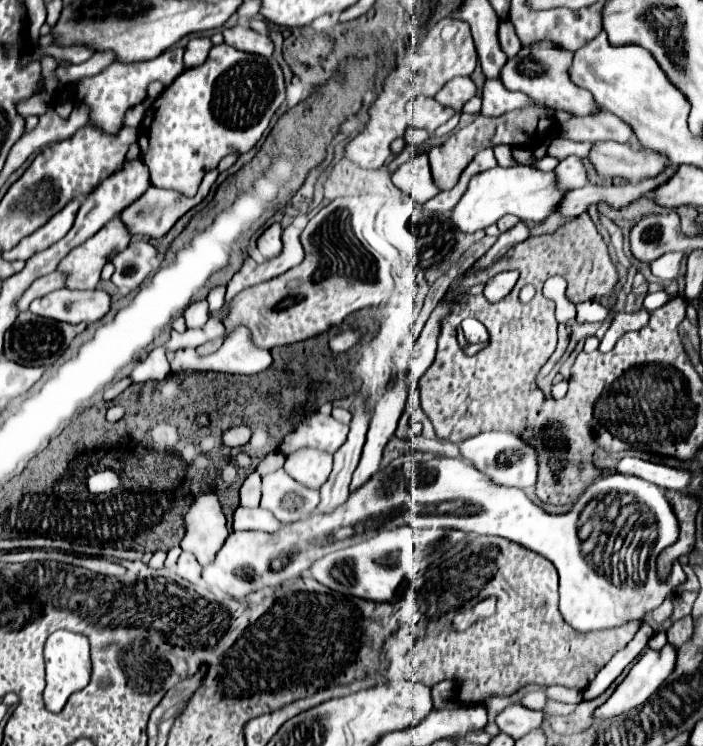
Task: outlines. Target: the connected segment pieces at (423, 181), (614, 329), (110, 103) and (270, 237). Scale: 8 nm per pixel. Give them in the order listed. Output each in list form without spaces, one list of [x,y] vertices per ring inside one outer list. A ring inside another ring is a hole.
[[[416,155],[408,163],[400,165],[392,173],[392,183],[420,205],[432,199],[440,191],[432,181],[432,173],[430,173],[426,155]]]
[[[638,311],[638,313],[614,313],[614,323],[600,341],[600,351],[612,351],[614,343],[626,333],[626,331],[638,331],[650,321],[648,311]]]
[[[172,47],[160,57],[144,63],[134,63],[134,65],[124,65],[124,63],[112,63],[104,71],[100,71],[94,77],[84,77],[76,81],[76,89],[72,89],[72,97],[90,109],[90,119],[86,127],[98,127],[106,135],[116,135],[124,127],[124,115],[130,107],[138,105],[146,97],[146,89],[152,81],[162,81],[164,85],[170,85],[182,71],[182,47]]]
[[[274,223],[268,227],[262,237],[258,239],[258,249],[266,259],[274,259],[274,255],[280,255],[282,251],[282,227],[280,223]]]

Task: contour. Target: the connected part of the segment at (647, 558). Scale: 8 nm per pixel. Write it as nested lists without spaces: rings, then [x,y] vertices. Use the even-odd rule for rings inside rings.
[[[398,457],[386,469],[380,469],[362,489],[350,493],[350,499],[328,515],[312,515],[306,521],[296,521],[294,525],[286,525],[278,535],[234,531],[218,551],[214,563],[204,569],[204,579],[236,595],[238,573],[246,567],[268,569],[274,559],[288,557],[286,575],[294,577],[336,549],[362,543],[362,539],[370,539],[378,531],[400,525],[452,527],[476,535],[496,535],[550,559],[560,575],[560,613],[576,631],[610,629],[638,619],[640,628],[628,643],[627,652],[612,657],[590,687],[582,691],[584,699],[602,695],[646,649],[652,635],[656,635],[646,623],[646,617],[662,605],[676,585],[686,581],[680,563],[674,563],[664,583],[656,577],[656,557],[678,539],[678,521],[662,489],[654,483],[614,473],[590,485],[568,513],[548,515],[524,491],[494,485],[462,457],[434,457],[420,465],[412,457]],[[624,541],[626,549],[618,549],[620,545],[624,547]]]

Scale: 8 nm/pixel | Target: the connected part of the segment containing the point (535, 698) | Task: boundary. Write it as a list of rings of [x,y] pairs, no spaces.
[[[532,691],[528,693],[524,699],[522,699],[522,705],[528,707],[528,709],[544,709],[546,707],[546,693],[544,691]]]

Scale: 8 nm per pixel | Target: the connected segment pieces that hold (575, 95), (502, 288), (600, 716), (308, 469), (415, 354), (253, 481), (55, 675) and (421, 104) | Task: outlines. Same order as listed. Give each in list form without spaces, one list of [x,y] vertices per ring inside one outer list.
[[[542,41],[528,47],[522,47],[522,51],[508,59],[506,67],[502,69],[500,81],[510,91],[522,91],[536,99],[540,105],[546,105],[550,109],[562,109],[566,113],[572,113],[574,117],[584,117],[598,113],[598,103],[594,103],[594,97],[590,91],[580,89],[578,85],[570,83],[570,59],[574,57],[574,51],[562,49],[554,43]]]
[[[504,271],[504,273],[496,275],[494,279],[490,279],[490,283],[486,283],[484,297],[490,303],[498,303],[514,289],[516,281],[518,281],[518,271]]]
[[[666,643],[666,647],[660,649],[660,651],[646,649],[646,651],[642,653],[640,661],[632,665],[632,669],[630,669],[630,673],[626,675],[626,679],[616,687],[616,691],[612,693],[612,697],[610,697],[604,705],[600,705],[600,707],[594,711],[594,715],[592,715],[594,721],[614,719],[614,717],[618,717],[618,715],[622,715],[622,713],[626,713],[626,711],[630,711],[630,709],[636,709],[636,707],[640,707],[642,703],[646,703],[646,699],[648,699],[648,697],[660,687],[660,683],[672,673],[674,665],[676,665],[676,647],[674,647],[674,645]]]
[[[302,449],[286,457],[284,469],[304,487],[314,487],[318,491],[332,471],[332,457],[324,451]]]
[[[450,295],[442,299],[442,303],[432,311],[430,319],[426,321],[422,335],[410,355],[408,361],[408,371],[414,379],[414,383],[420,379],[420,375],[432,365],[434,355],[436,355],[436,345],[438,345],[438,319],[442,319],[442,315],[446,315],[446,311],[450,311]]]
[[[252,473],[240,487],[240,505],[258,507],[260,497],[262,497],[262,477],[258,473]]]
[[[68,629],[54,631],[46,641],[44,659],[46,659],[46,683],[48,683],[46,691],[44,691],[44,701],[46,701],[46,707],[50,711],[60,711],[60,709],[64,709],[68,697],[74,691],[80,691],[88,685],[88,679],[90,679],[90,645],[88,645],[88,639],[80,633],[68,631]]]
[[[424,95],[414,99],[412,111],[414,111],[412,125],[420,127],[420,129],[426,129],[428,133],[434,133],[440,125],[444,125],[456,113],[454,109],[442,107],[436,99],[424,97]]]

